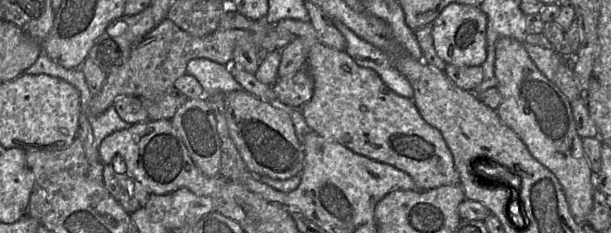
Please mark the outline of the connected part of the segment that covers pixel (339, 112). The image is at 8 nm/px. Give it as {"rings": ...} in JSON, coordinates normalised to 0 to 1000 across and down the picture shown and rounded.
{"rings":[[[462,82],[448,112],[455,137],[468,133],[486,163],[517,163],[506,210],[501,262],[501,288],[514,348],[514,391],[511,421],[491,464],[507,558],[537,601],[563,622],[588,665],[661,734],[673,755],[686,820],[699,820],[722,798],[753,794],[753,751],[741,665],[722,567],[691,506],[674,425],[642,391],[615,305],[588,283],[565,219],[545,210],[524,180],[507,90]]]}

